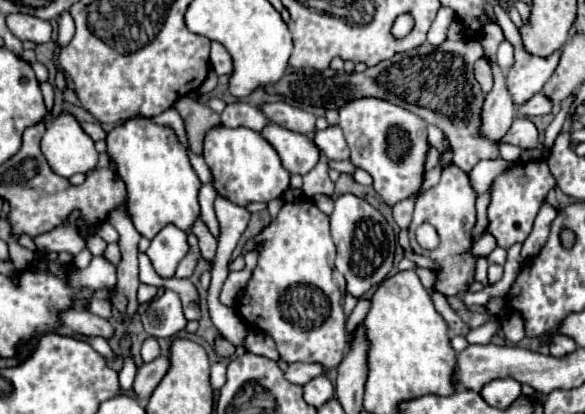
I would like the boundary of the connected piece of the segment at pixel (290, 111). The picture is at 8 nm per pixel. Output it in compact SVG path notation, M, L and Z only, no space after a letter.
M283 101L279 103L265 103L261 107L261 111L265 113L265 117L289 131L295 133L303 133L303 135L311 135L315 131L315 115L307 113L303 109L297 109L293 105L287 105Z

